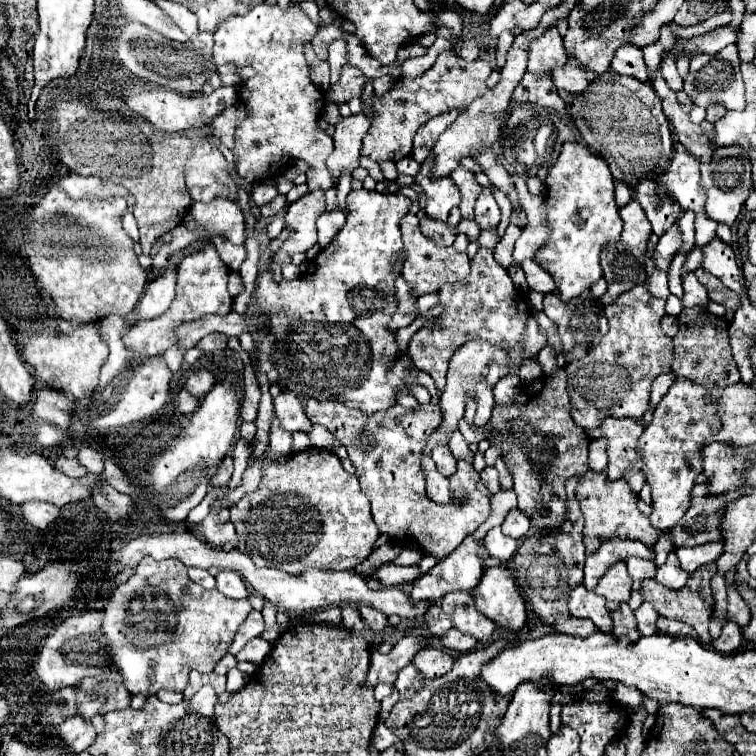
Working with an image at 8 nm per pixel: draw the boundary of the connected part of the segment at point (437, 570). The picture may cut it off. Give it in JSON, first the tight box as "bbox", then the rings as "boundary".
{"bbox":[411,536,483,600],"boundary":[[[471,536],[461,542],[461,546],[447,558],[443,558],[435,568],[423,574],[419,580],[413,582],[411,600],[441,600],[447,592],[453,590],[473,590],[483,574],[483,562],[477,554],[481,542],[473,540]]]}

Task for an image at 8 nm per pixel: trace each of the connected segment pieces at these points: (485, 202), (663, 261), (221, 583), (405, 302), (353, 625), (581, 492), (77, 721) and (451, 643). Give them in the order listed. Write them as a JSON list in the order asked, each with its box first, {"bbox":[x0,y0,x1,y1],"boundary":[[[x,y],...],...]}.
[{"bbox":[475,188,501,230],"boundary":[[[485,188],[475,204],[475,222],[481,230],[495,230],[497,224],[501,220],[501,212],[499,206],[493,198],[493,194]]]},{"bbox":[655,224,681,272],"boundary":[[[677,224],[673,225],[661,238],[659,244],[655,248],[655,264],[663,270],[669,272],[669,264],[673,260],[673,256],[679,252],[681,248],[681,231]]]},{"bbox":[217,570,247,600],"boundary":[[[221,570],[217,574],[217,590],[227,598],[235,598],[235,600],[247,598],[247,586],[243,578],[233,570]]]},{"bbox":[389,276,419,330],"boundary":[[[399,276],[397,282],[397,302],[399,302],[399,308],[397,308],[397,314],[391,318],[389,322],[389,328],[391,330],[399,330],[399,328],[405,328],[409,326],[417,316],[419,316],[419,310],[417,310],[417,298],[413,298],[413,290],[409,288],[409,282]]]},{"bbox":[343,606,365,632],"boundary":[[[343,606],[343,626],[347,626],[353,632],[363,632],[365,630],[365,620],[361,618],[359,610],[355,606]]]},{"bbox":[577,470,661,552],"boundary":[[[587,470],[579,480],[577,500],[585,514],[583,542],[585,542],[587,552],[595,552],[599,548],[599,542],[607,538],[629,538],[629,540],[641,540],[647,546],[655,546],[657,538],[661,536],[661,530],[653,528],[649,518],[639,512],[637,494],[631,490],[625,478],[609,480],[605,470],[603,472]]]},{"bbox":[59,714,95,754],"boundary":[[[79,714],[69,716],[61,726],[59,726],[59,738],[61,742],[75,754],[83,752],[85,748],[89,748],[95,742],[95,728],[91,722],[87,722],[85,718],[79,718]]]},{"bbox":[441,628,477,652],"boundary":[[[451,628],[449,632],[445,632],[441,636],[441,644],[449,650],[455,650],[455,652],[469,652],[477,646],[477,640],[473,636],[467,636],[467,634],[461,634],[457,628]]]}]

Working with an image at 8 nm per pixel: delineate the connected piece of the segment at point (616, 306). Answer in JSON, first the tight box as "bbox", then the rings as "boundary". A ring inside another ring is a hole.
{"bbox":[565,284,673,430],"boundary":[[[639,284],[629,292],[623,292],[611,304],[605,306],[605,316],[609,320],[609,332],[601,338],[601,342],[589,350],[581,360],[565,364],[567,372],[567,392],[571,398],[571,416],[577,426],[589,430],[601,426],[603,418],[641,418],[649,408],[649,392],[651,384],[659,374],[671,370],[673,362],[673,340],[663,334],[661,318],[665,316],[665,298],[657,298],[649,294],[647,284]]]}

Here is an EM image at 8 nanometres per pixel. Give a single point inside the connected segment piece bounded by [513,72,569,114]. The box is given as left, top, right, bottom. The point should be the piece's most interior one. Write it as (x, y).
(541, 91)

